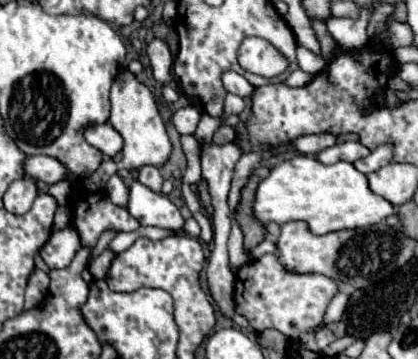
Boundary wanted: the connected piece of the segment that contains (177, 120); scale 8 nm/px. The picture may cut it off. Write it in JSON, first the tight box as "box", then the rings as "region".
{"box":[172,106,200,134],"region":[[[194,106],[180,108],[172,114],[172,122],[180,134],[194,134],[200,120],[200,112]]]}

